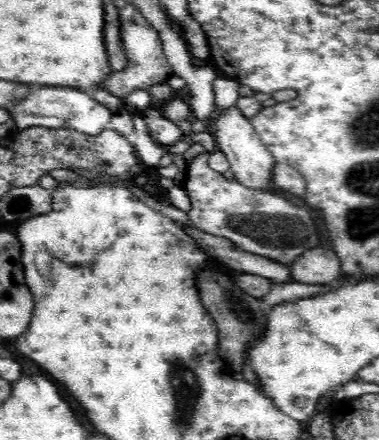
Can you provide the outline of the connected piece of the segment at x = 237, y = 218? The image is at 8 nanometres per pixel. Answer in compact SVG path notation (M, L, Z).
M208 152L200 154L186 166L185 179L181 185L190 197L190 210L186 213L192 220L194 227L204 231L204 233L223 236L240 250L262 255L283 265L292 264L308 248L318 246L316 226L314 226L314 220L310 218L311 215L308 210L292 204L290 200L269 190L246 188L240 182L236 182L235 179L227 179L221 173L210 168L208 165L209 155Z

